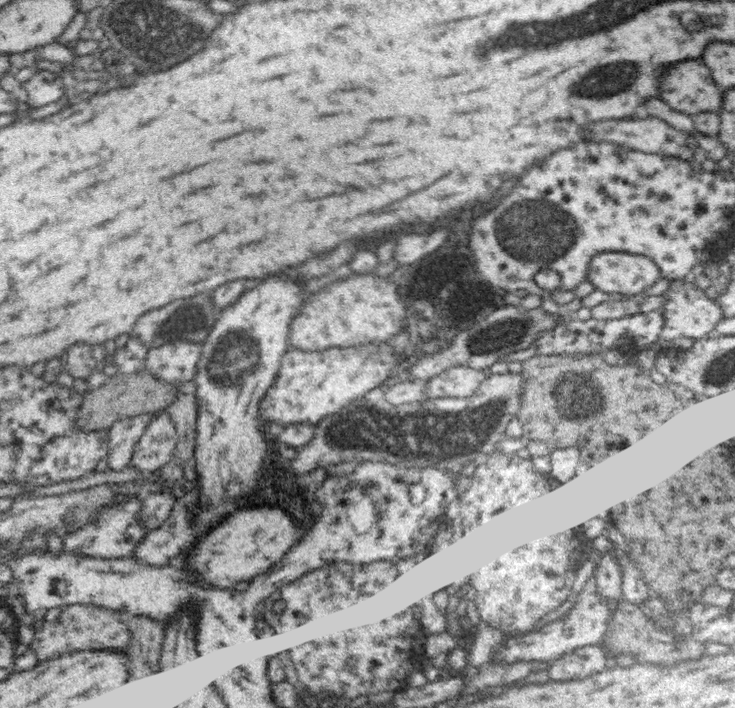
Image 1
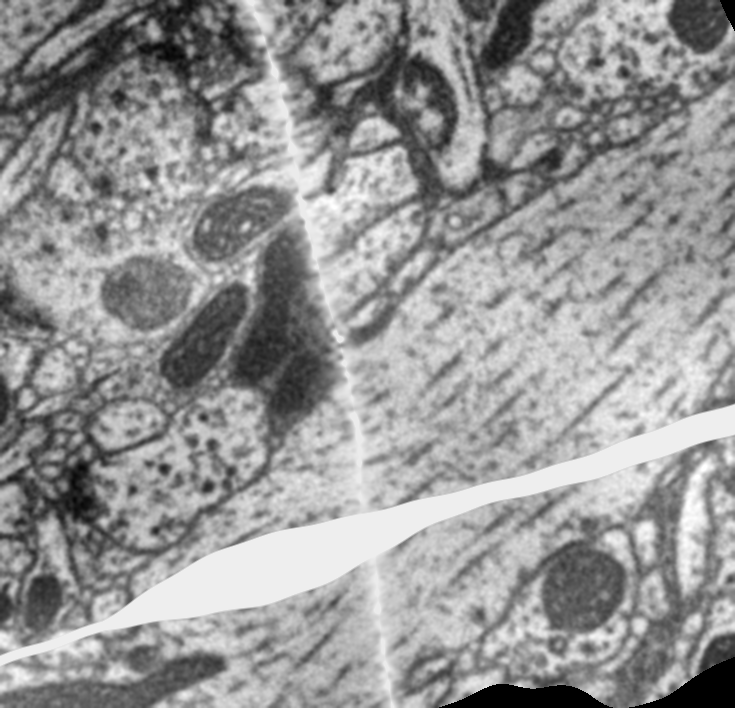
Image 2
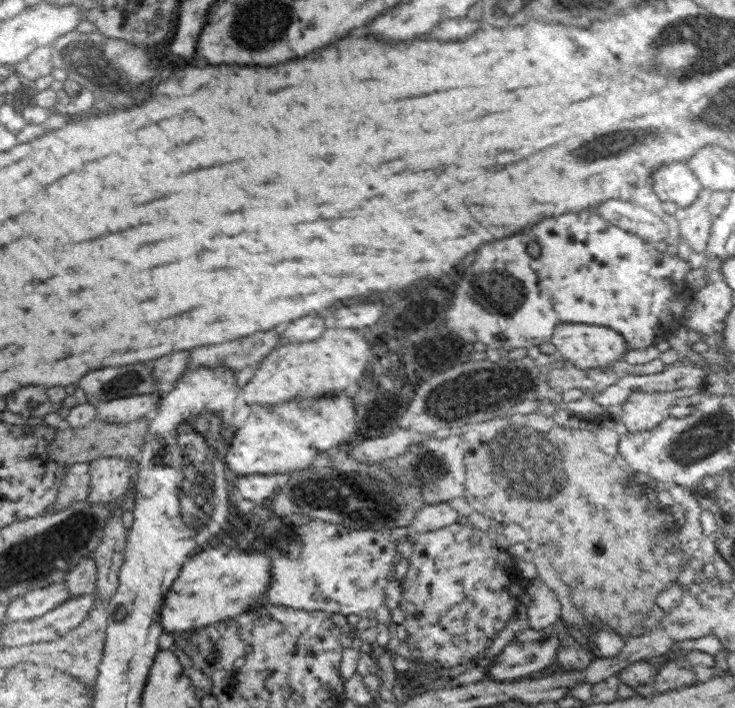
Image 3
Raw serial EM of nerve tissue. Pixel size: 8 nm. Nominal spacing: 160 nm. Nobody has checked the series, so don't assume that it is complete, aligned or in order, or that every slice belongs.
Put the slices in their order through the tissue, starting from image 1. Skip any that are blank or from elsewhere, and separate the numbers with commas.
1, 3, 2

